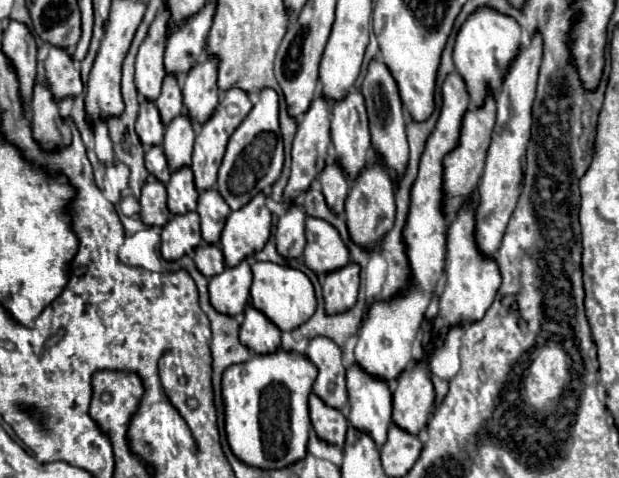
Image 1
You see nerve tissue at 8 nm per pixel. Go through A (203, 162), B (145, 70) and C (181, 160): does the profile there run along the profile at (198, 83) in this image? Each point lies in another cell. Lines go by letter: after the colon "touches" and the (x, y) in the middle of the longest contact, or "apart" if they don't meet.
A: touches (213, 111)
B: apart
C: touches (189, 119)

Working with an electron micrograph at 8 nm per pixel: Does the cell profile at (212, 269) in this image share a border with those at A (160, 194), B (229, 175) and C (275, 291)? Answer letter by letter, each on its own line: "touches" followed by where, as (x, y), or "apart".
A: apart
B: apart
C: apart

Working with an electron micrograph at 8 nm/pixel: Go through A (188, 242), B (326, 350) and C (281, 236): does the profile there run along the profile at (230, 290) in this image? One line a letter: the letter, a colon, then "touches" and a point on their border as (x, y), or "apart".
A: apart
B: apart
C: apart

